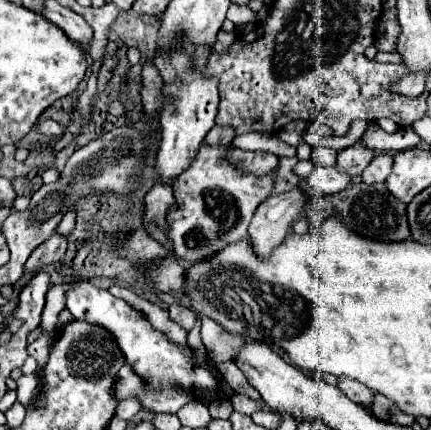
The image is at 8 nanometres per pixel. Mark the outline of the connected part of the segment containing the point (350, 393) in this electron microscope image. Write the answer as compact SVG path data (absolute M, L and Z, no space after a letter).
M340 378L338 388L356 404L360 406L372 406L372 398L374 398L374 390L370 390L368 386L352 380L352 378Z

